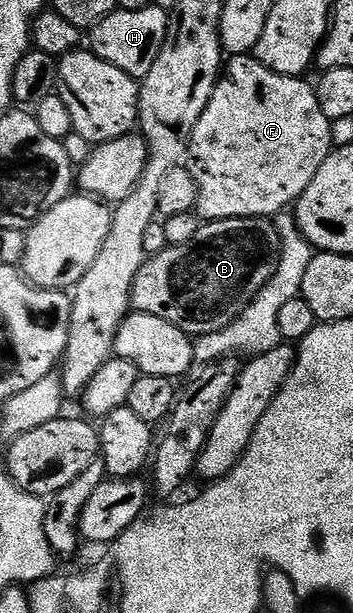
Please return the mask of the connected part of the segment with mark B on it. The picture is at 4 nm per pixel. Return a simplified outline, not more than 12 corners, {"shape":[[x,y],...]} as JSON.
{"shape":[[263,216],[211,220],[135,274],[134,312],[190,338],[235,323],[275,274]]}

